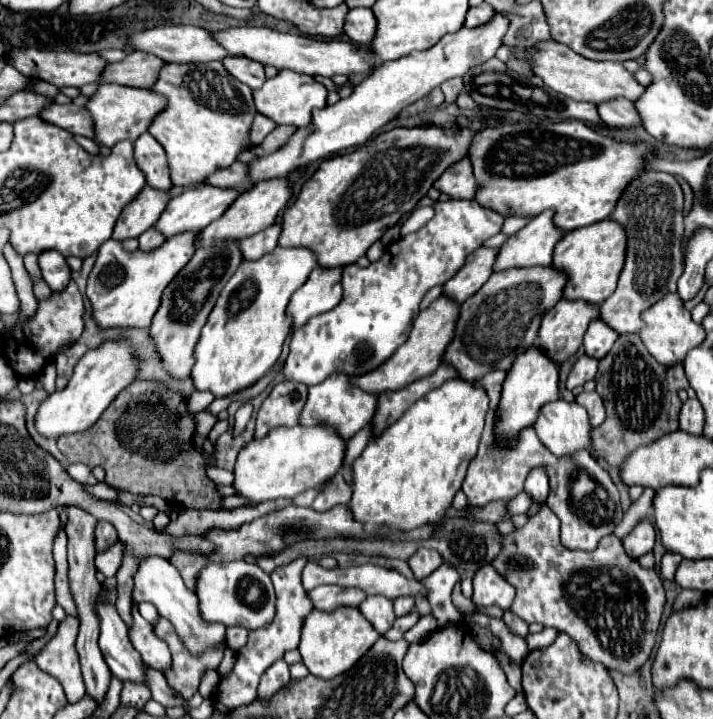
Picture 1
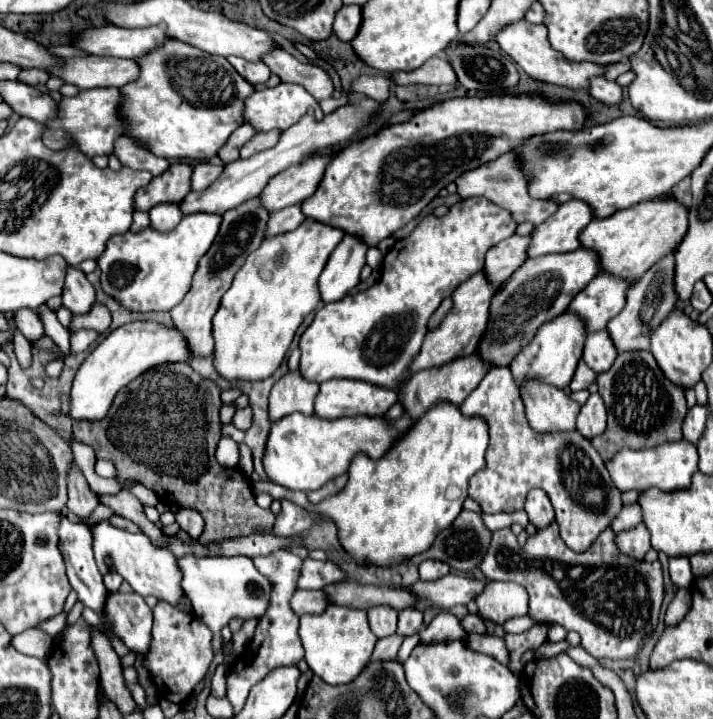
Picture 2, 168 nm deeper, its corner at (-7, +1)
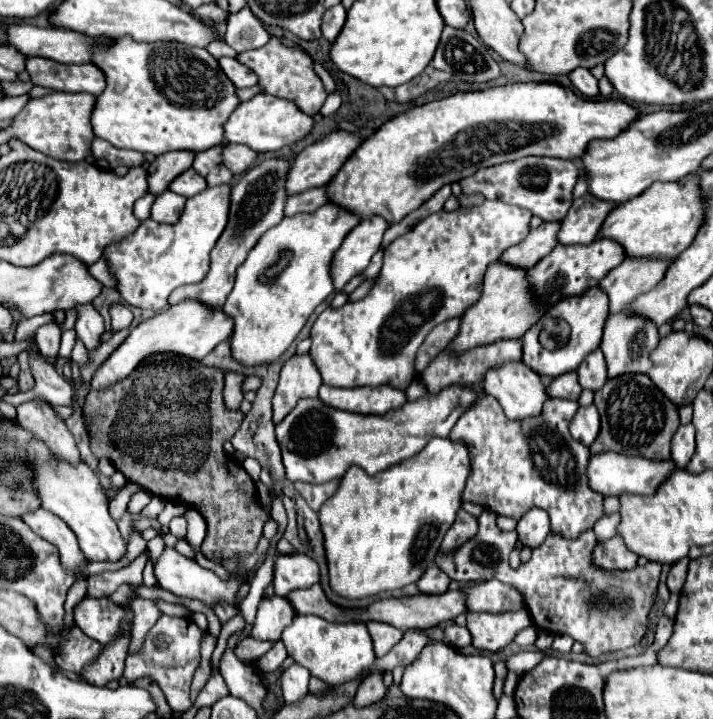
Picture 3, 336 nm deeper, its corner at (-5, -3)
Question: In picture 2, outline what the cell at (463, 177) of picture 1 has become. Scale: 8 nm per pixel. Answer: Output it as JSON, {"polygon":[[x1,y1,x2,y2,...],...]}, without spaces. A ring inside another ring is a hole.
{"polygon":[[506,153,496,161,490,161,472,171,466,171,464,175,460,175,456,179,456,185,458,185,460,197,464,197,464,199,486,197,492,203,508,209,518,223,530,221,534,225,540,225,540,223,544,223,544,219,548,219,550,215,556,213,556,207,560,207,560,203,556,199,532,199,528,195,528,175,524,175,524,171,520,171,520,163,516,163,514,153]]}

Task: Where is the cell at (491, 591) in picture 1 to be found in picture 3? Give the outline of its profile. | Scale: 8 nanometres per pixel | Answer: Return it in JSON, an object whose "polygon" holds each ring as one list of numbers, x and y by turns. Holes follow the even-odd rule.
{"polygon":[[526,609,506,613,468,613,466,627,472,633,472,645,486,651,500,651,518,631,532,623]]}

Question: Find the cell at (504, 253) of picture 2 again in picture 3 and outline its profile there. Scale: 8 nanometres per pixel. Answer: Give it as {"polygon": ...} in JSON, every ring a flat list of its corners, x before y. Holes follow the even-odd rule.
{"polygon":[[558,221,542,223,538,229,532,229,522,243,506,249,500,257,500,263,508,263,512,267,522,267,522,269,534,267,534,263,538,263,558,245,556,233,558,233]]}

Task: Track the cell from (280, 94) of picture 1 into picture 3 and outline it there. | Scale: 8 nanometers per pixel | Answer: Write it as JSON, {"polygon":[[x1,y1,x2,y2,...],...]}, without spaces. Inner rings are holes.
{"polygon":[[256,95,246,103,240,103,240,107,230,115,230,119,224,125,226,139,230,143,242,143,252,147,254,151,266,153,266,151,278,151,284,145,292,145,306,137,310,129,314,127,314,119,310,115,304,115,298,107,294,107,294,101,278,99,274,95]]}

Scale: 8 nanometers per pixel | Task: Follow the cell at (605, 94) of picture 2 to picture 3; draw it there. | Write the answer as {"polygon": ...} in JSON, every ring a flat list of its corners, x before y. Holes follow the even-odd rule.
{"polygon":[[574,69,570,75,570,81,574,83,574,87,588,99,596,99,600,97,600,89,598,89,598,79,588,71,588,69]]}

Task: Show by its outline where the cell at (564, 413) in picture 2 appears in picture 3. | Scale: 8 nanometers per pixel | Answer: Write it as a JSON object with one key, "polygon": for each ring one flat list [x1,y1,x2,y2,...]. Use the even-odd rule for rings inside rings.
{"polygon":[[522,361,506,363,506,367,490,371,490,379,486,379,486,393,500,399,504,413,514,421,542,415,544,403,550,399,538,373]]}

